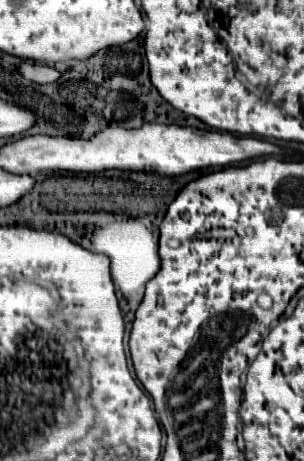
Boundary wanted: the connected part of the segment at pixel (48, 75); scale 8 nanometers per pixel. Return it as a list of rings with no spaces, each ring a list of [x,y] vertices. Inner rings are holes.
[[[18,63],[16,71],[34,83],[50,83],[60,77],[60,73],[54,67],[40,65],[40,63]]]

